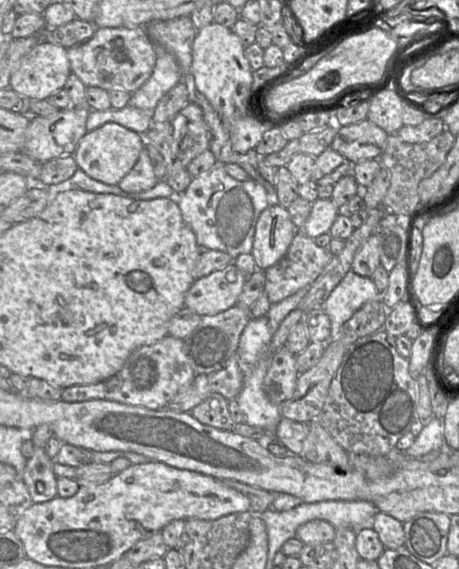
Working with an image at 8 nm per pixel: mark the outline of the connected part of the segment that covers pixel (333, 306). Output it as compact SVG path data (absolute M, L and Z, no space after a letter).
M350 270L322 306L331 322L330 339L336 339L343 324L366 302L375 298L380 296L371 277Z

